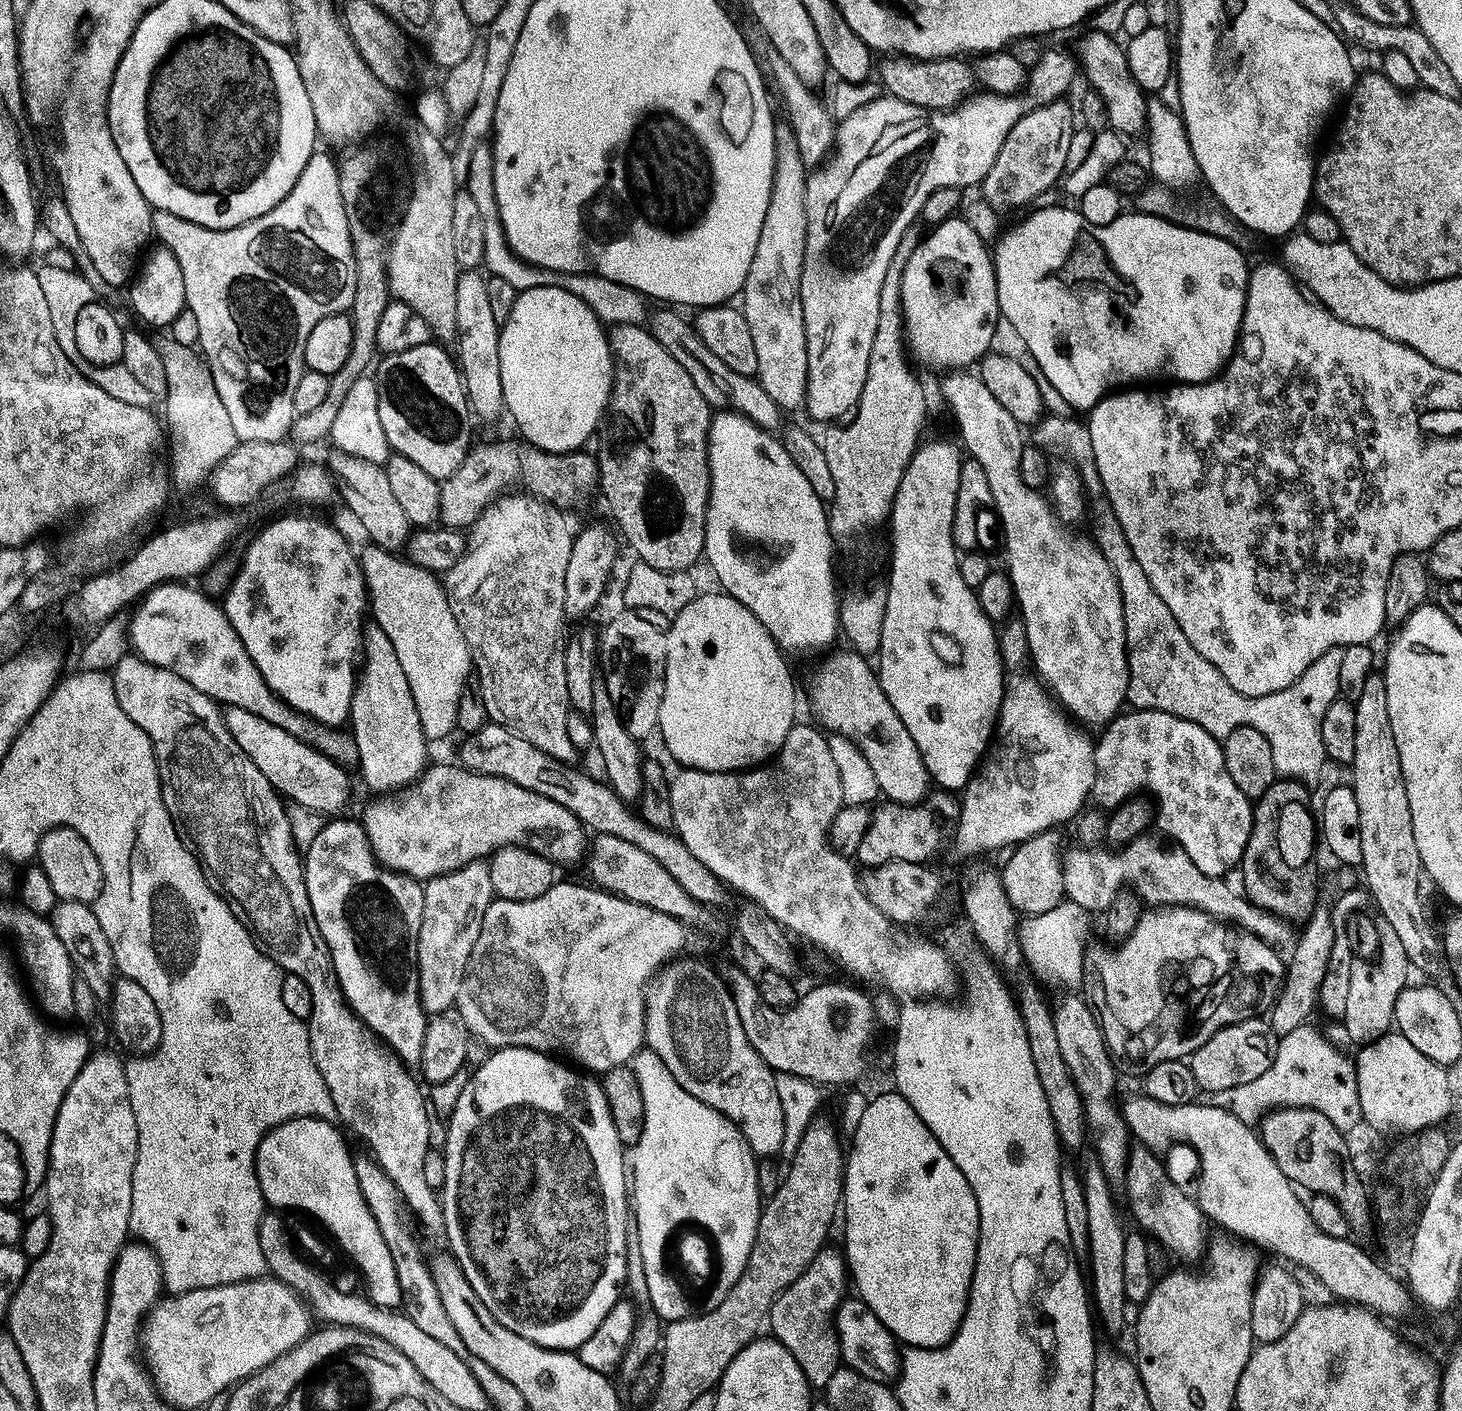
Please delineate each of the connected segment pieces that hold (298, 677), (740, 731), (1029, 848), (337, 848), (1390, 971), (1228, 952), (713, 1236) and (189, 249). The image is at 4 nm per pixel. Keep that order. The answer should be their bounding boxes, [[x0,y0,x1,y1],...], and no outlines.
[[222,516,369,726],[658,590,797,772],[998,830,1066,917],[302,818,429,1066],[1342,922,1410,1046],[1082,906,1285,1074],[630,1050,762,1322],[152,150,356,443]]

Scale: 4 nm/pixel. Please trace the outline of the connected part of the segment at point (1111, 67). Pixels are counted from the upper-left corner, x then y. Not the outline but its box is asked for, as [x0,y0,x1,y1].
[1078,32,1148,138]

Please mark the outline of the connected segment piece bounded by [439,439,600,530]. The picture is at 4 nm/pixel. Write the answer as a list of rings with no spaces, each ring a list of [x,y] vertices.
[[[504,440],[501,444],[473,443],[462,466],[440,484],[439,523],[443,527],[471,528],[488,504],[515,488],[565,510],[590,499],[592,492],[594,496],[600,483],[600,461],[593,453],[591,456],[588,450],[543,452],[530,443],[516,440]]]

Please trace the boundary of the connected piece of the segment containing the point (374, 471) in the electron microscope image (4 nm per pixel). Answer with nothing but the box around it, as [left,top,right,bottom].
[326,450,410,553]

